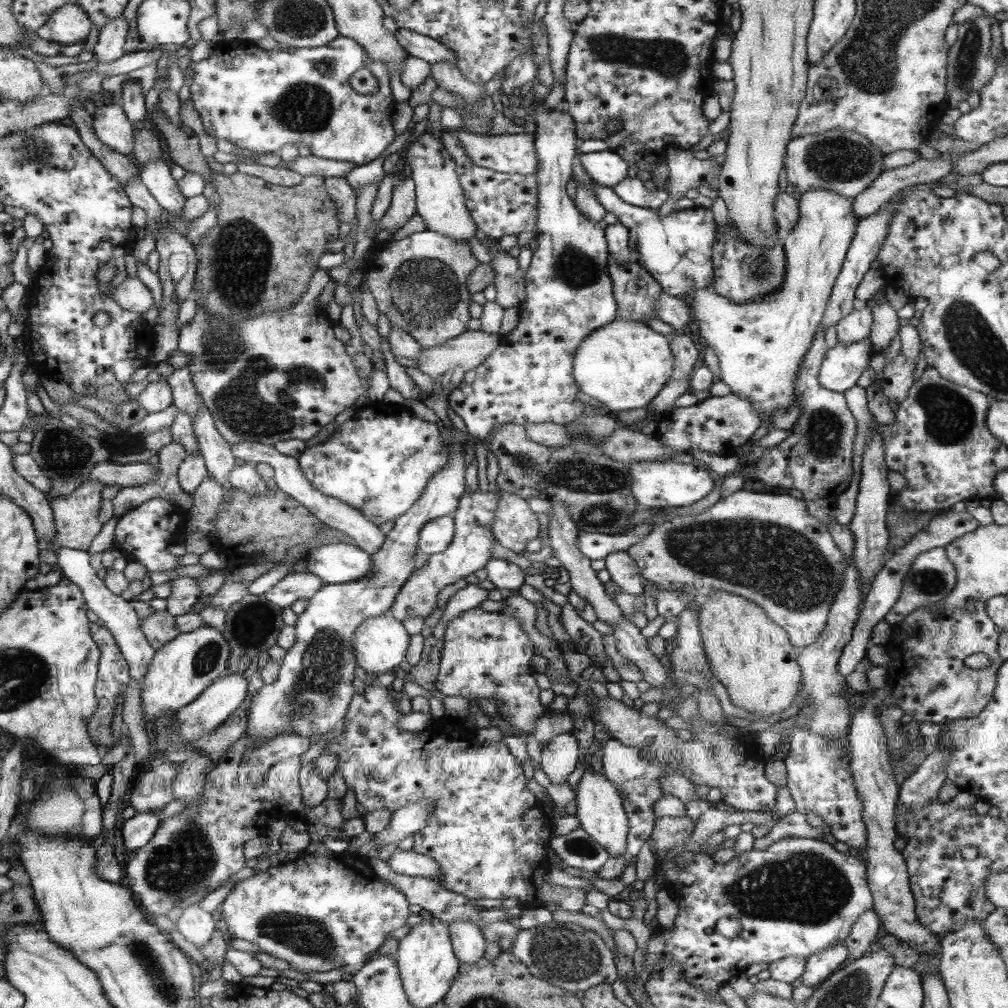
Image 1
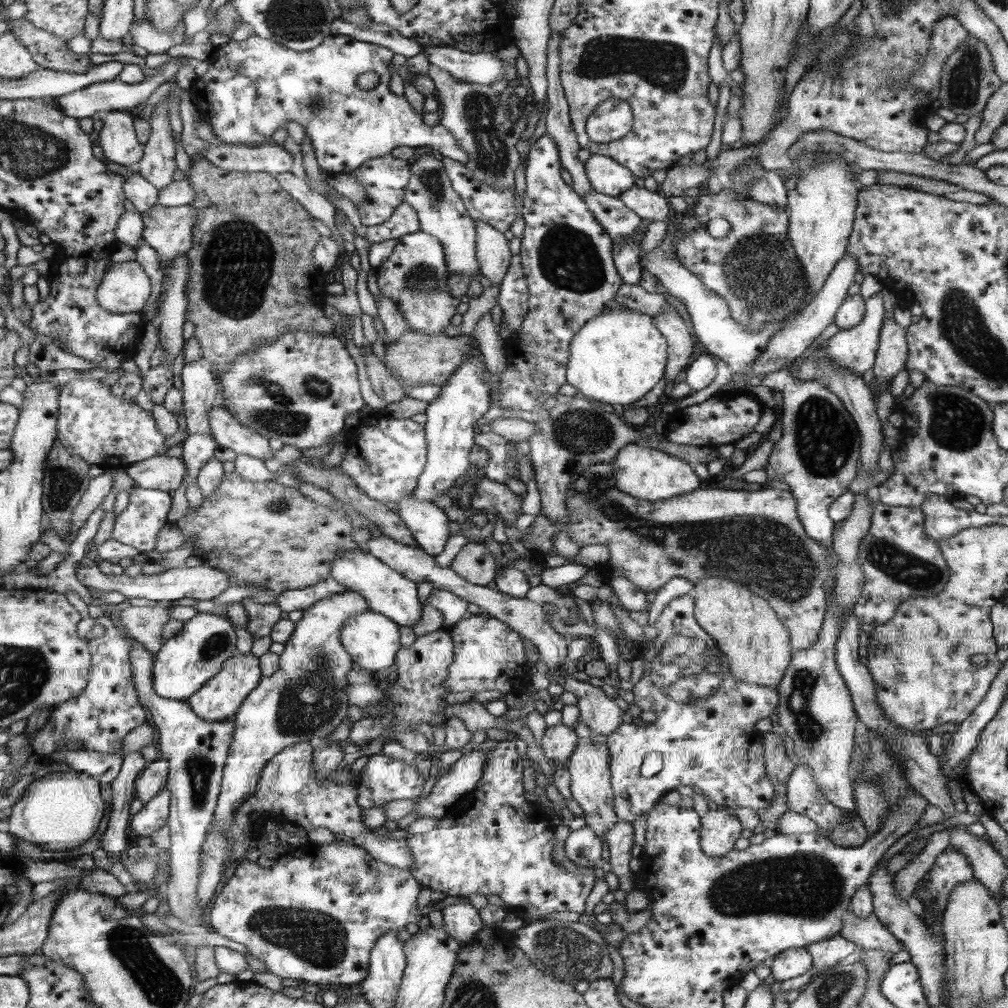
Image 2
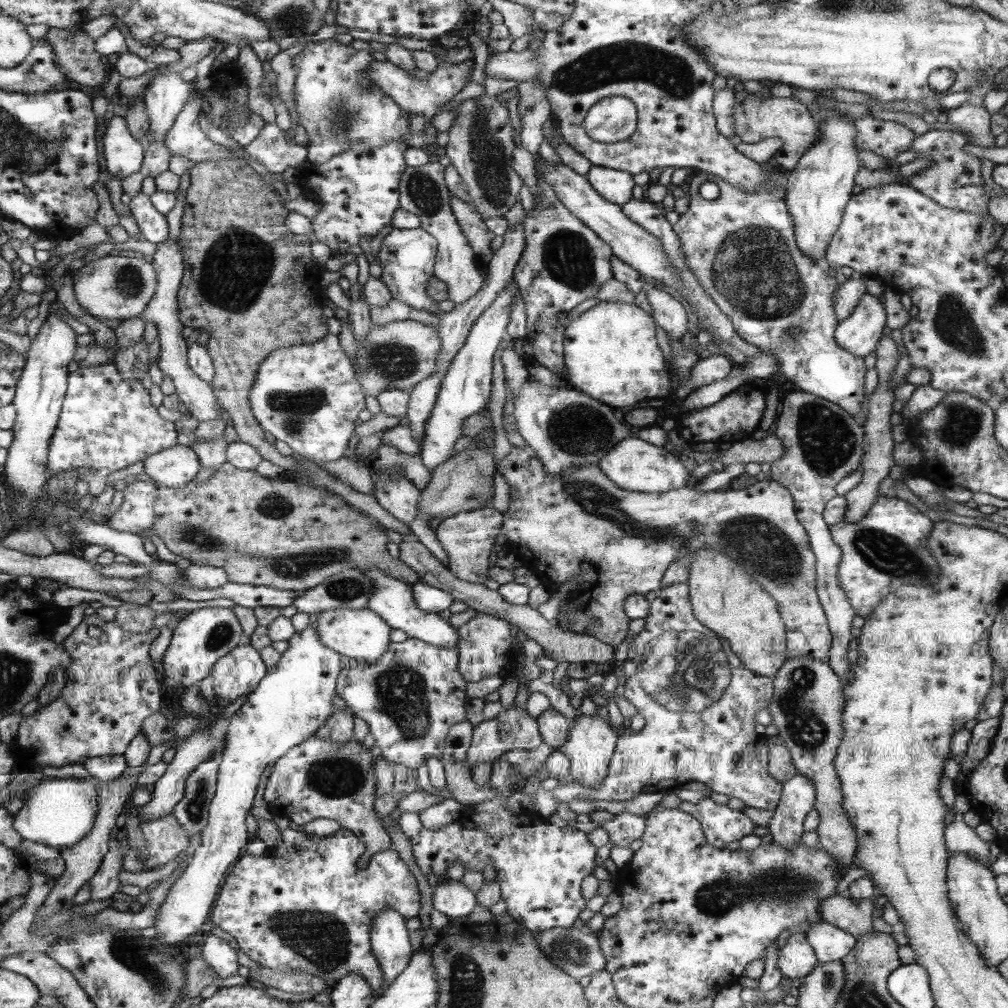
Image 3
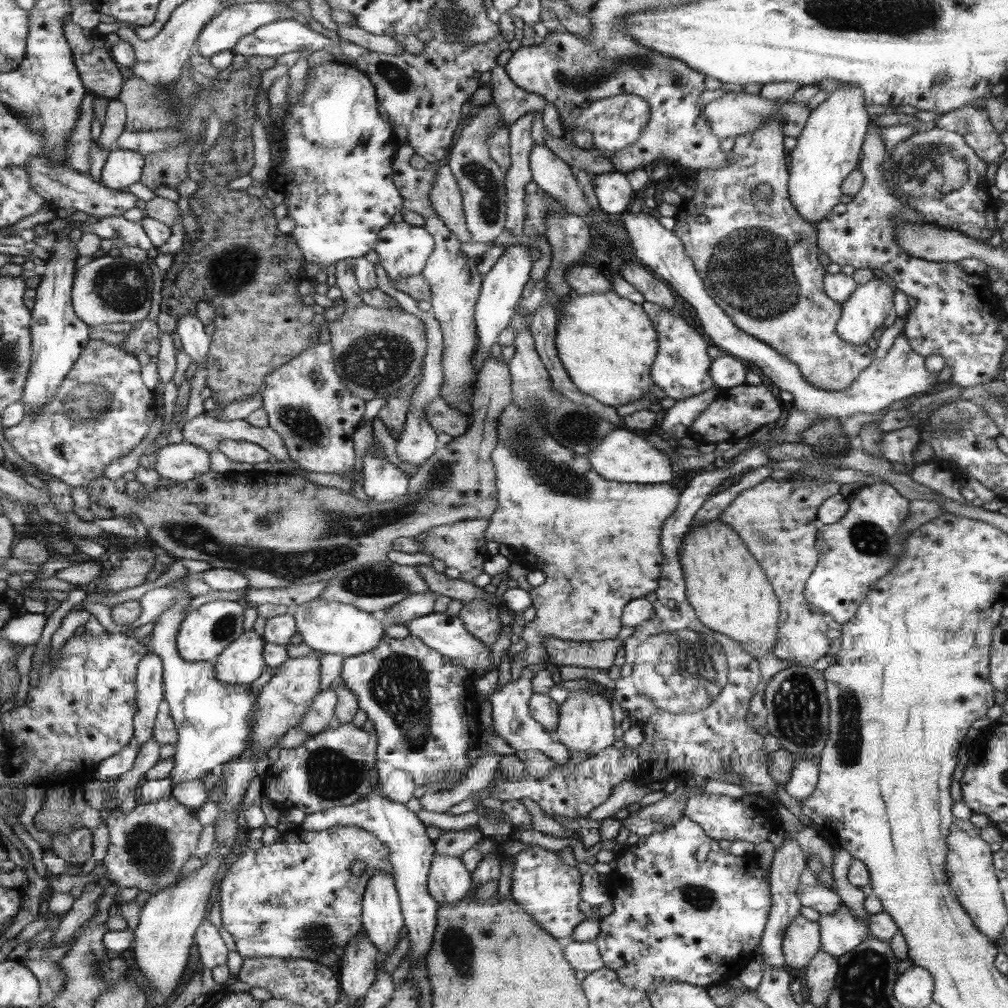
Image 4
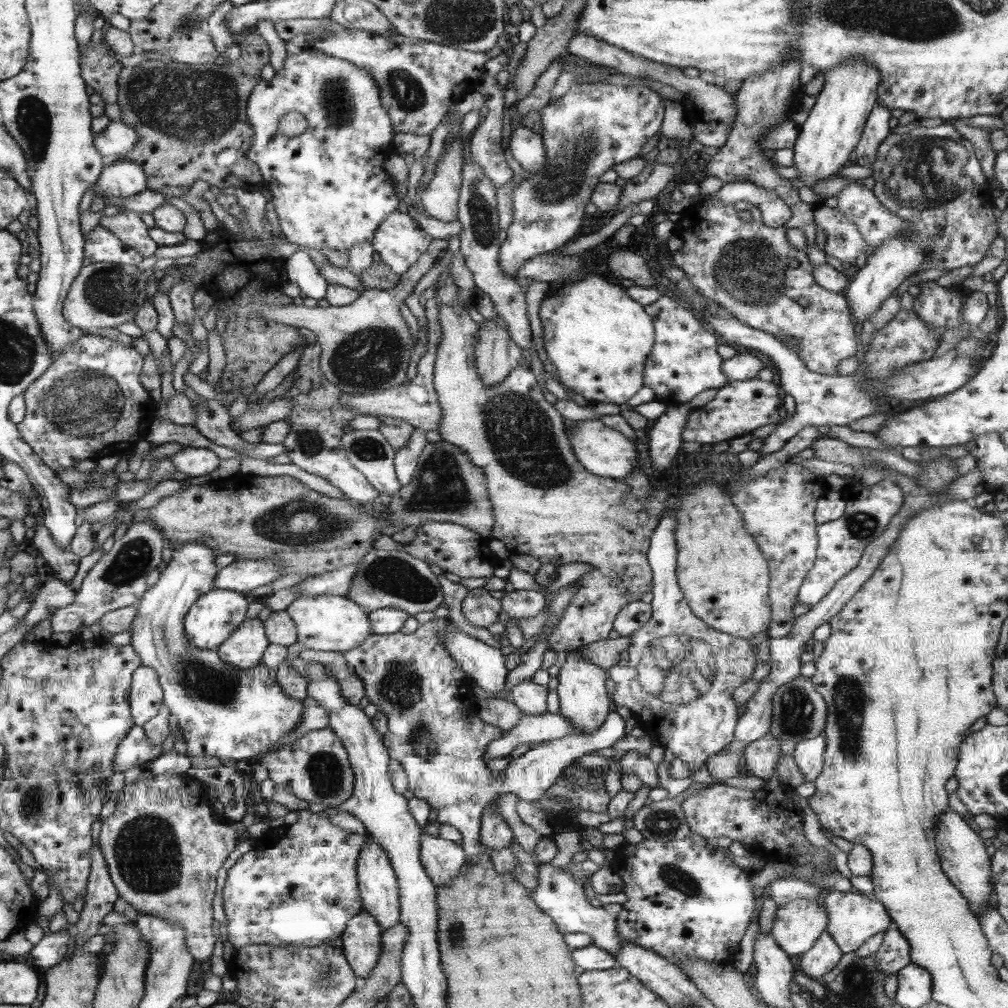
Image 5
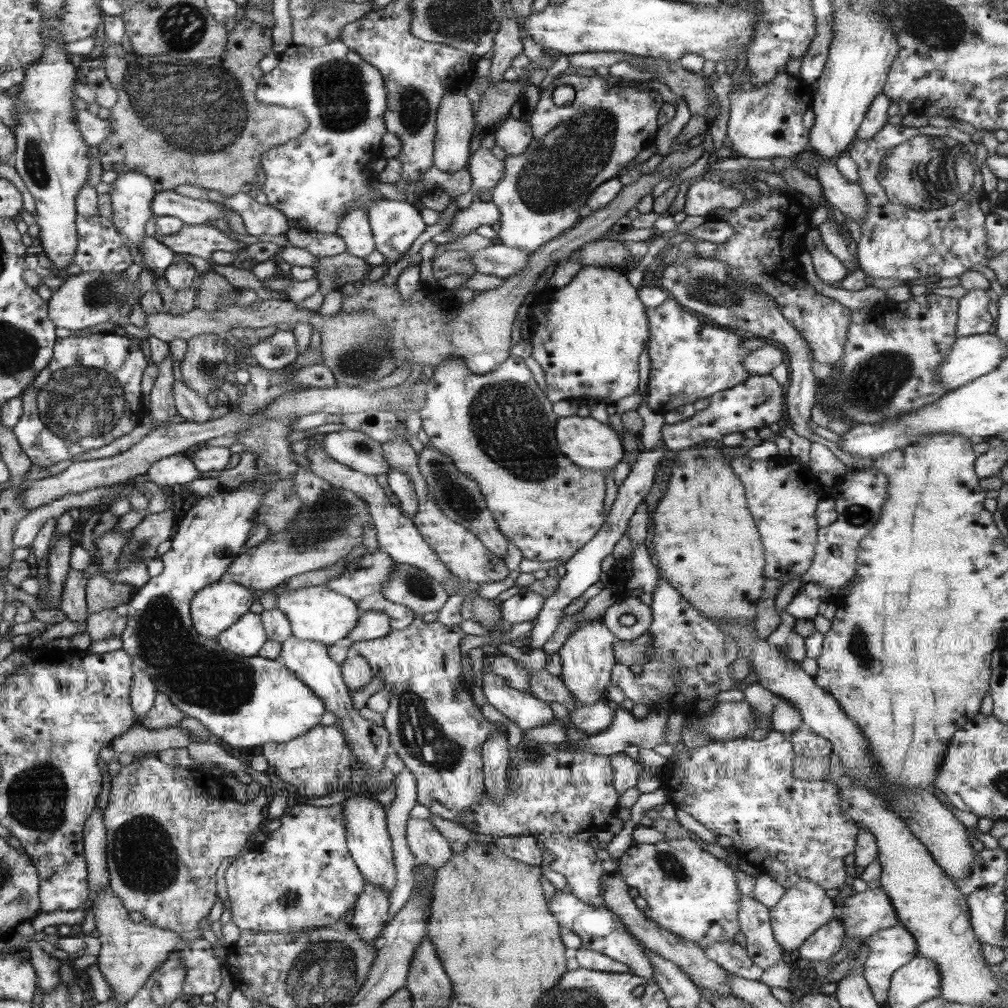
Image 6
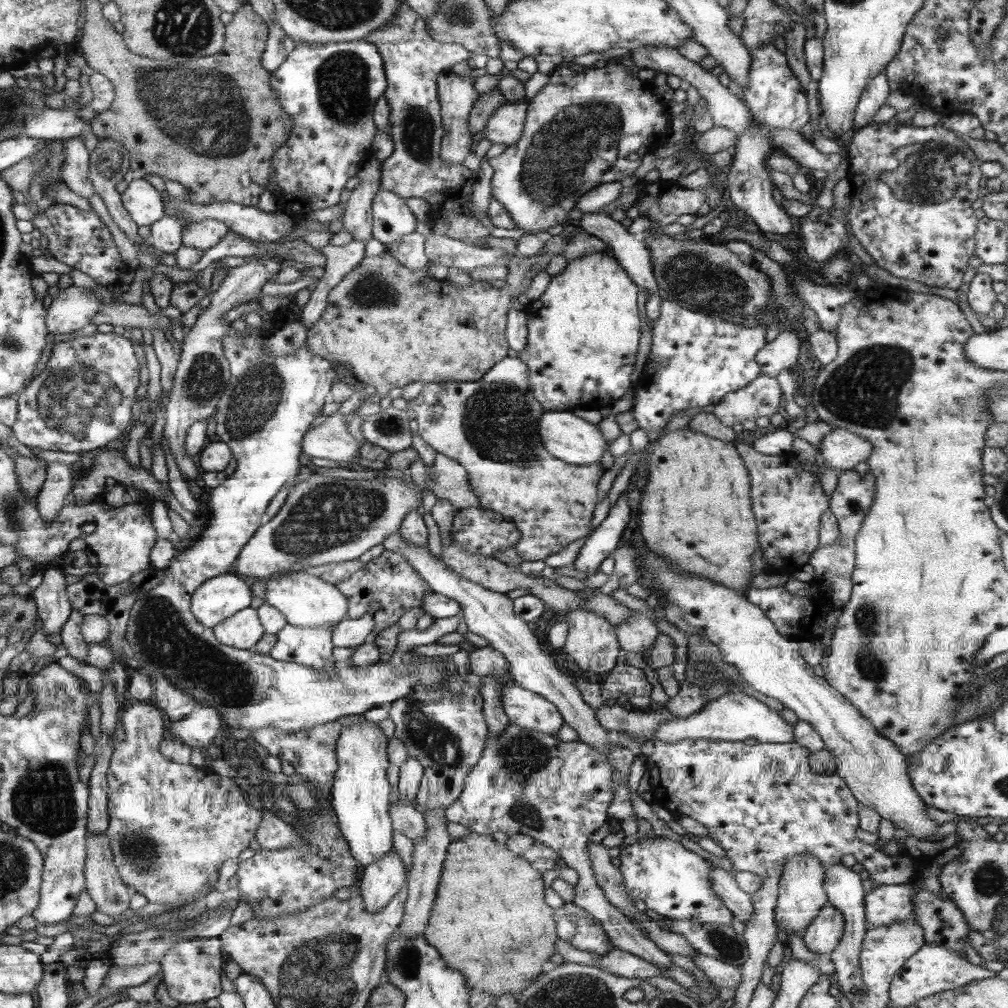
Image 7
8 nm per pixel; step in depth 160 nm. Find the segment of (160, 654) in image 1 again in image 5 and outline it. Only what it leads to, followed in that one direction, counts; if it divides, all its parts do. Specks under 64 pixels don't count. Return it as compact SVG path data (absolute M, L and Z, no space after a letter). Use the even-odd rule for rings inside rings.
M215 588L202 595L193 604L192 610L185 616L186 636L198 648L217 649L245 622L246 614L249 614L249 610L246 610L246 608L248 608L248 600L246 600L246 595L242 594L242 592Z

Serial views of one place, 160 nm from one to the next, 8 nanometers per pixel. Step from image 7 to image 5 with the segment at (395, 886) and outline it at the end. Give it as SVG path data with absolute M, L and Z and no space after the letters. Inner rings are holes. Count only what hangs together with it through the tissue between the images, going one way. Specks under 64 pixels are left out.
M362 908L362 912L350 920L338 943L346 954L346 961L353 966L358 980L369 978L381 959L382 926L374 921L374 916Z

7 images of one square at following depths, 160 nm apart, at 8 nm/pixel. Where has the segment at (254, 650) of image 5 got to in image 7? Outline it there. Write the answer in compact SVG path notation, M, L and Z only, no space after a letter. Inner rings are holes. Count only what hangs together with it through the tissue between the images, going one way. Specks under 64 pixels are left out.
M245 608L213 628L221 644L242 650L253 650L266 631L256 608Z

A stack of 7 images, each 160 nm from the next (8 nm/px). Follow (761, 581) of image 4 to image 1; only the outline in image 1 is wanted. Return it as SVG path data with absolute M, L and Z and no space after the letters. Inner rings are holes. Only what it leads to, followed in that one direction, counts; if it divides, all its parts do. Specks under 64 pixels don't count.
M723 590L715 592L712 596L704 598L704 601L701 603L701 607L702 610L699 612L698 618L703 651L706 653L706 658L709 660L709 665L715 676L715 680L718 680L718 682L721 682L725 686L732 704L734 704L734 706L738 706L738 708L742 708L742 710L746 710L746 712L750 712L754 718L761 718L760 720L762 720L762 718L769 718L769 716L773 716L774 714L783 713L786 708L794 706L794 699L796 699L796 695L800 693L802 673L797 661L797 656L794 651L792 651L794 646L789 640L788 633L783 628L780 628L773 620L770 620L762 608L751 602L751 600L742 598L736 594L724 592Z

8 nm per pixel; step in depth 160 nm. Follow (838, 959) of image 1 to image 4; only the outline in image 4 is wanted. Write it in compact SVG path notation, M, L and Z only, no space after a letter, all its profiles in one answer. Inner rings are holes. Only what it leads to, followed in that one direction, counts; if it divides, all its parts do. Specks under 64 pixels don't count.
M844 903L840 904L839 911L834 915L820 915L818 925L821 950L836 959L852 952L870 934L870 918L866 921L854 919Z

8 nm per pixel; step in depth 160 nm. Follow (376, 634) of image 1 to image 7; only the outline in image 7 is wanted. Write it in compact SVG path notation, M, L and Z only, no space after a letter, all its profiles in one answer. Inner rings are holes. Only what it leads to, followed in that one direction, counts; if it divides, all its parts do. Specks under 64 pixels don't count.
M290 571L276 574L266 582L265 602L275 606L292 626L329 628L348 618L349 597L329 581L307 572Z

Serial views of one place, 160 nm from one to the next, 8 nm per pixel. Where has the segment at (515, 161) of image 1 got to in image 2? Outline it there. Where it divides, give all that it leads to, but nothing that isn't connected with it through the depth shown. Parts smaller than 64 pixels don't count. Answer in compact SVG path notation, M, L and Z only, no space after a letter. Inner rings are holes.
M255 34L242 41L230 39L215 48L207 59L210 63L208 72L195 80L191 98L200 118L207 119L217 138L228 144L258 148L271 142L281 126L286 128L288 122L298 122L311 138L318 164L330 174L354 172L367 161L391 154L394 148L402 145L414 149L430 146L442 156L466 164L469 154L459 145L459 140L450 129L440 123L434 126L425 124L423 116L411 107L406 97L390 91L391 73L388 65L394 54L385 46L362 42L348 35L330 34L316 48L304 52L286 48ZM365 72L375 72L380 76L379 83L373 90L361 90L357 85L358 76Z

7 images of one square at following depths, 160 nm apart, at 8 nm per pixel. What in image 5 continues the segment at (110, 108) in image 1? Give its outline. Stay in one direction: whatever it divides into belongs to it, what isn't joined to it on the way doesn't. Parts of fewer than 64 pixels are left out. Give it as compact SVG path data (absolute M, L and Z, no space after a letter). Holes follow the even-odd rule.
M126 158L106 165L95 184L108 197L139 195L148 187L148 177L142 165Z

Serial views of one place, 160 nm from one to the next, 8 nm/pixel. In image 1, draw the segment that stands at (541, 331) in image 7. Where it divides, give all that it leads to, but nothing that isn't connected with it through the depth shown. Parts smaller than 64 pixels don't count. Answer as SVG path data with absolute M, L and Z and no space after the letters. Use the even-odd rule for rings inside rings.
M620 318L597 328L593 334L583 339L574 360L574 376L576 376L576 383L581 393L605 404L613 415L621 411L634 411L647 407L670 380L673 372L674 357L670 340L654 331L647 323Z

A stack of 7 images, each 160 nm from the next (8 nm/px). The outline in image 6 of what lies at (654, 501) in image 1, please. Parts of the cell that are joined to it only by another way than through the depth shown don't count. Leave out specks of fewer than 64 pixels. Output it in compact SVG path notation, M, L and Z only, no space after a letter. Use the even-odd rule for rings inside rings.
M591 416L559 417L554 427L558 448L564 456L568 457L573 464L580 465L581 468L603 473L613 472L616 465L620 464L625 457L625 449L616 433L612 426L607 423L602 424Z

